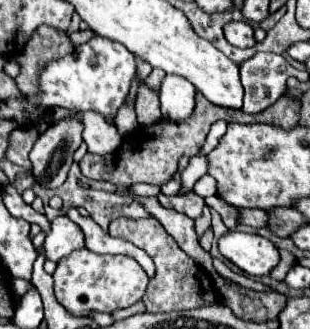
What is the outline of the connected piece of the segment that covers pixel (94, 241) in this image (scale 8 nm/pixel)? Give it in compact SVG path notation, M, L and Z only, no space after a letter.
M71 208L67 212L69 220L73 224L77 224L81 228L81 232L85 234L85 248L89 248L91 252L97 252L97 254L125 254L125 256L131 256L133 260L139 262L139 266L147 272L149 278L153 278L155 274L155 264L153 260L137 246L133 246L131 242L127 240L121 240L121 238L113 238L109 236L107 232L103 232L89 216L81 216L75 208Z

